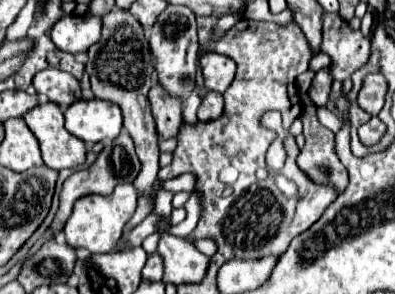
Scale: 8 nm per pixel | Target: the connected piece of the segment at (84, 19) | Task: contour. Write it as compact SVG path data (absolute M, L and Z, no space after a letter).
M65 16L53 26L53 42L63 52L87 52L101 38L99 16Z

